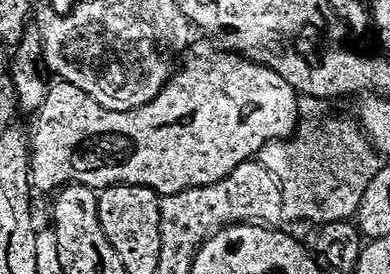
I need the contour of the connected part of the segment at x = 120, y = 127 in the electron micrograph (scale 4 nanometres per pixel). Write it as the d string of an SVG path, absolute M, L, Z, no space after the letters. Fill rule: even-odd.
M193 40L189 44L179 58L178 68L165 80L164 84L160 86L160 90L146 104L126 111L100 109L99 111L92 111L96 113L84 113L84 104L86 105L84 92L78 87L74 87L74 83L66 83L59 79L53 80L53 85L51 82L44 94L44 105L48 107L41 107L36 110L34 114L36 122L33 123L32 129L30 128L30 180L33 190L37 194L48 192L48 194L51 194L59 189L61 185L73 184L103 187L122 184L145 185L153 189L158 195L177 193L184 188L198 188L206 184L214 184L230 174L231 169L236 165L248 158L255 158L265 141L290 137L297 132L297 127L300 123L298 111L299 94L290 87L290 83L286 83L286 79L282 79L282 75L278 75L278 71L274 71L265 65L260 65L257 61L251 61L250 58L244 57L241 53L233 53L232 50L223 48L211 40L203 40ZM50 105L64 105L64 113L59 113L56 109L48 109Z

